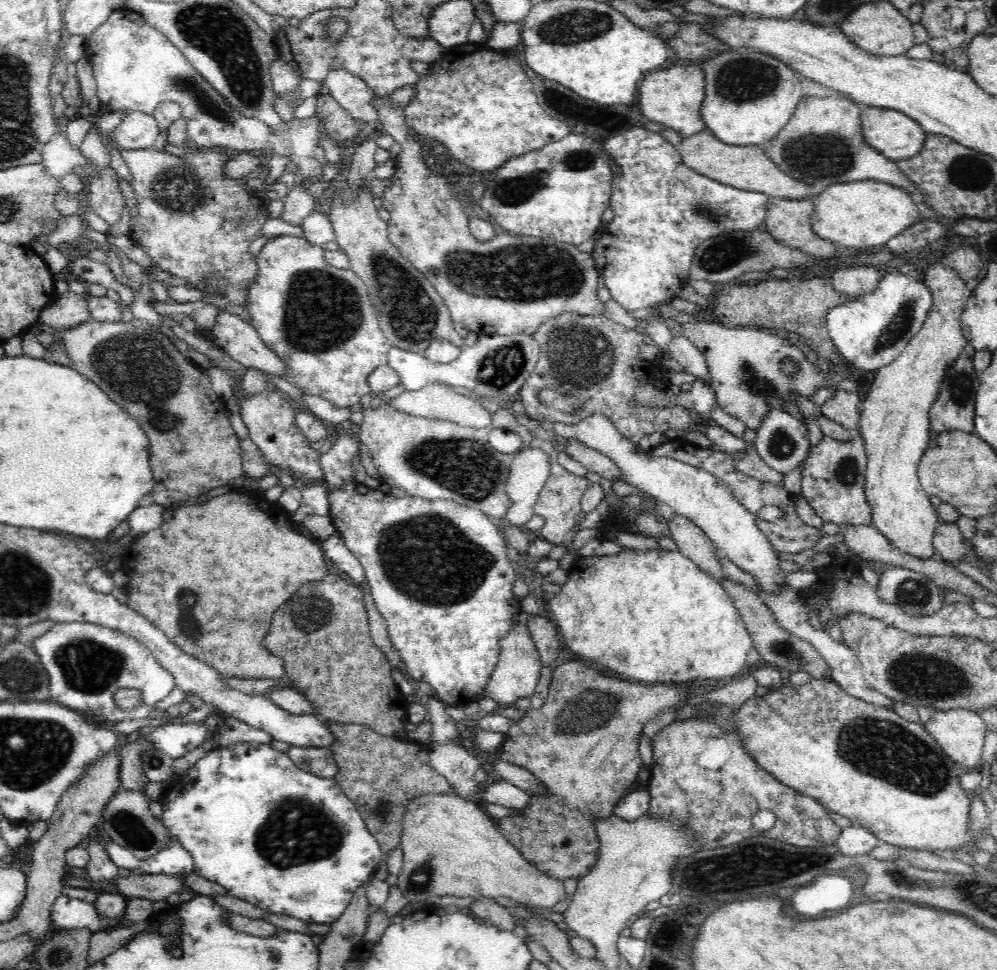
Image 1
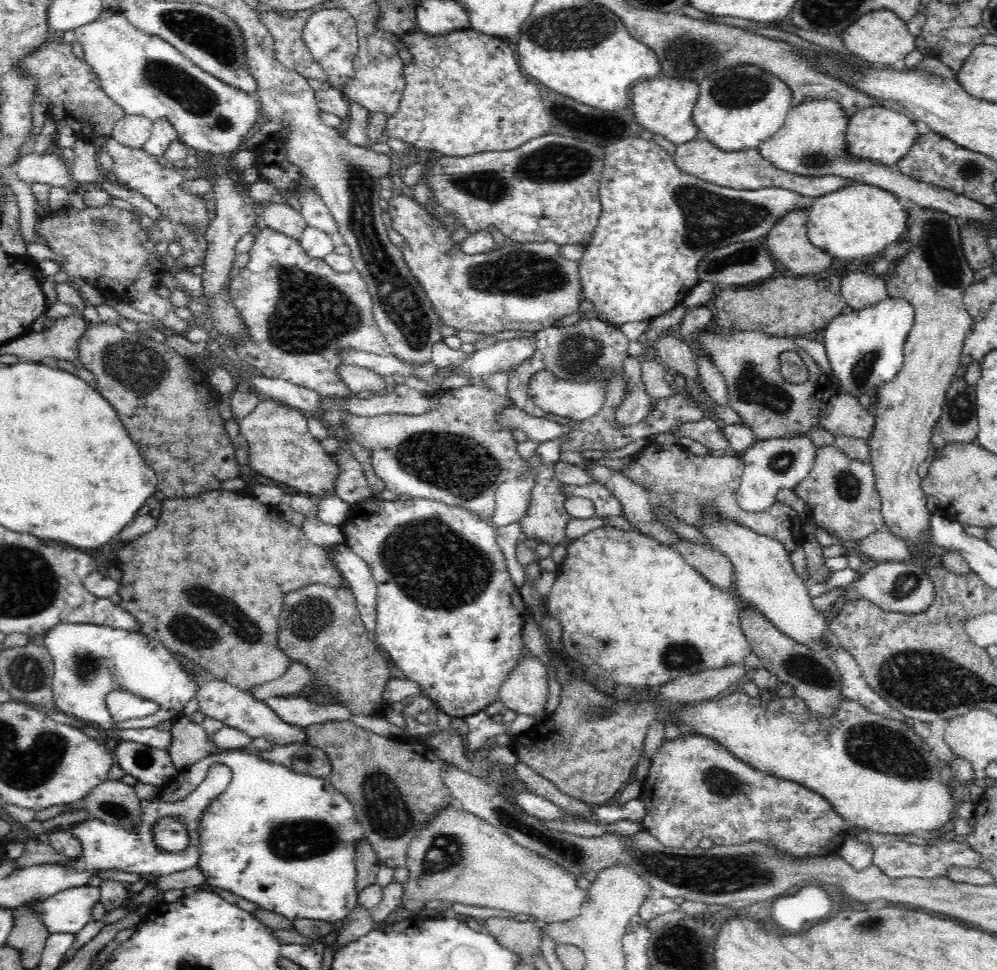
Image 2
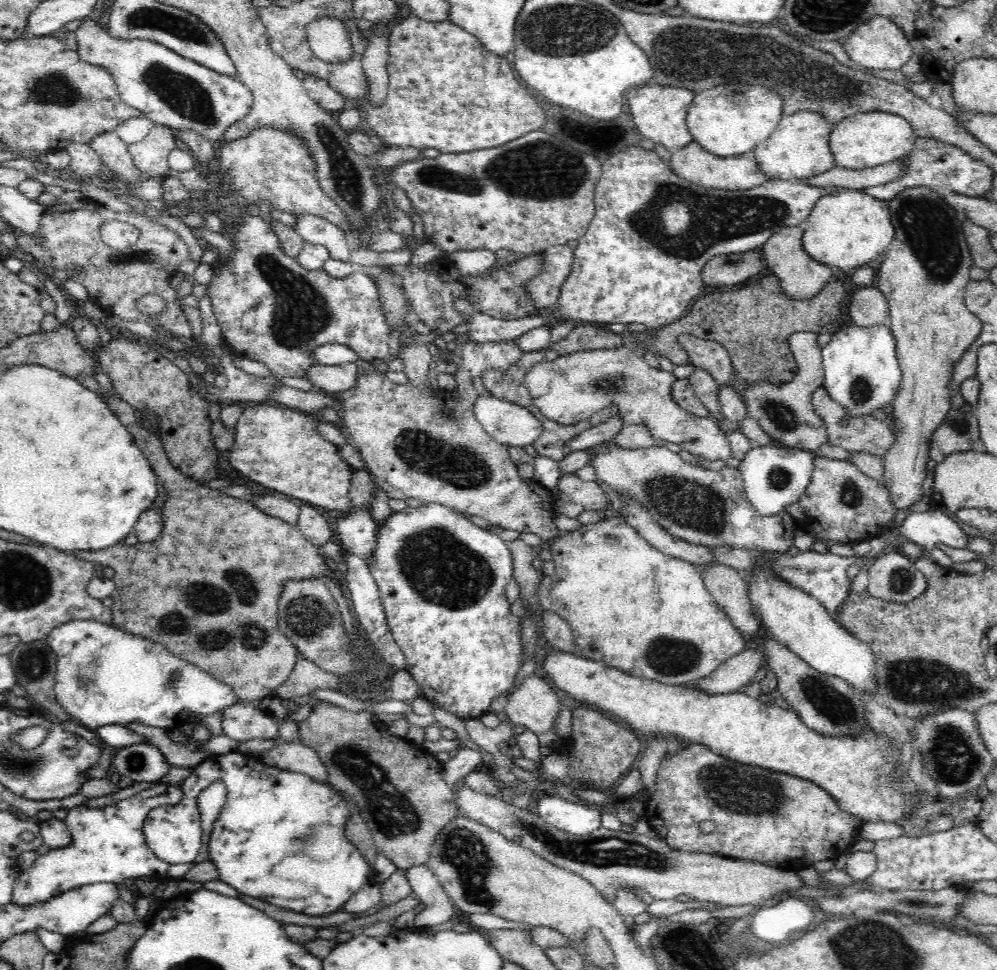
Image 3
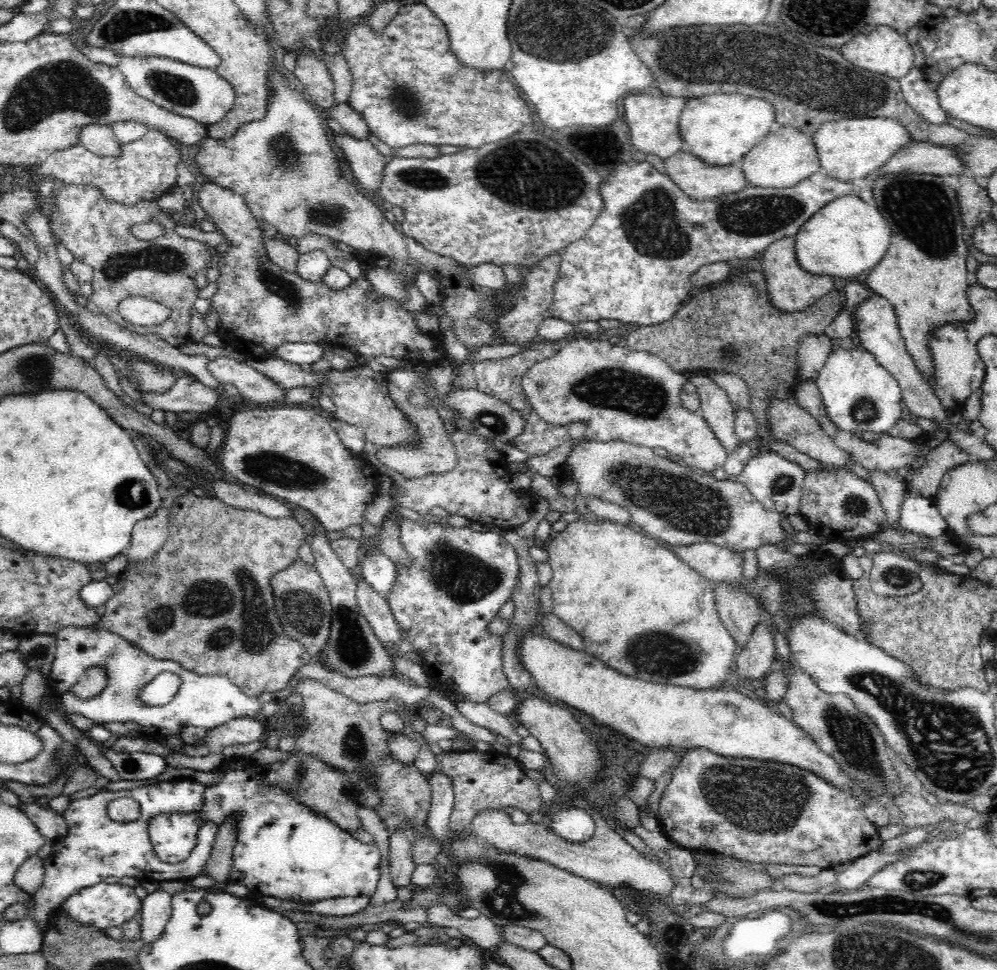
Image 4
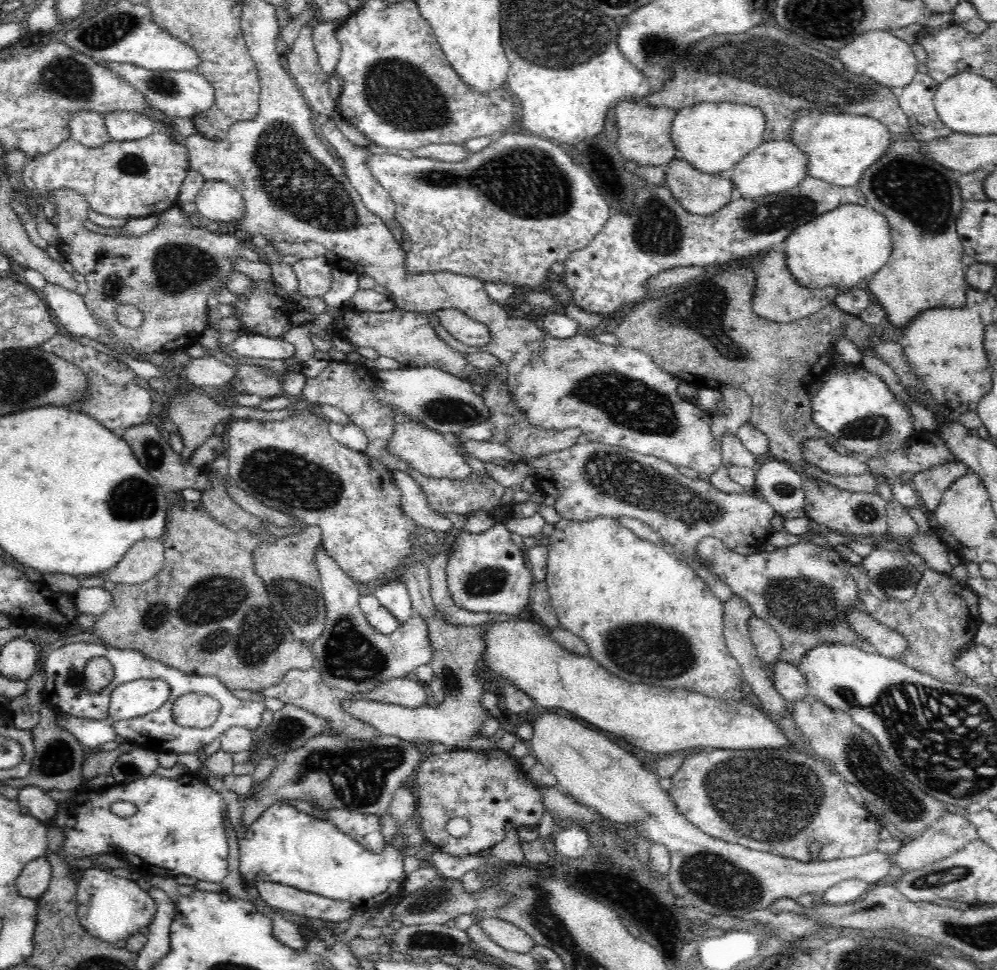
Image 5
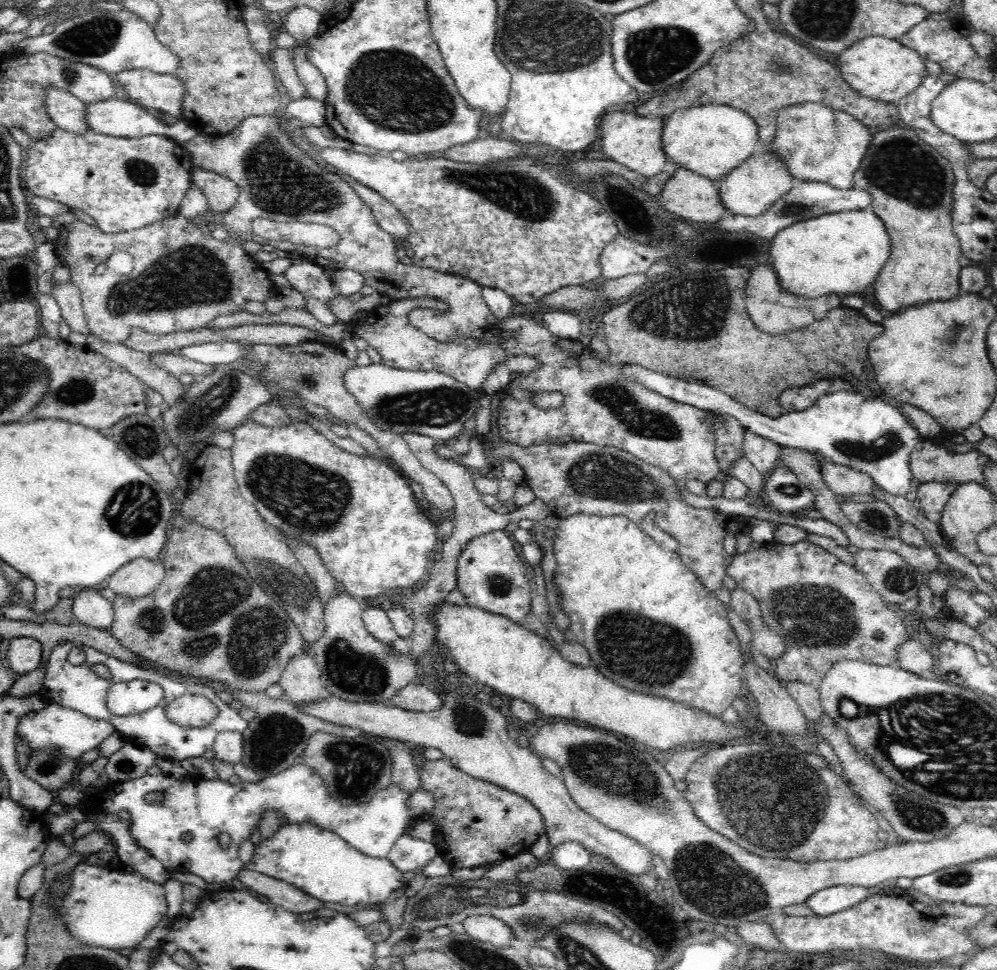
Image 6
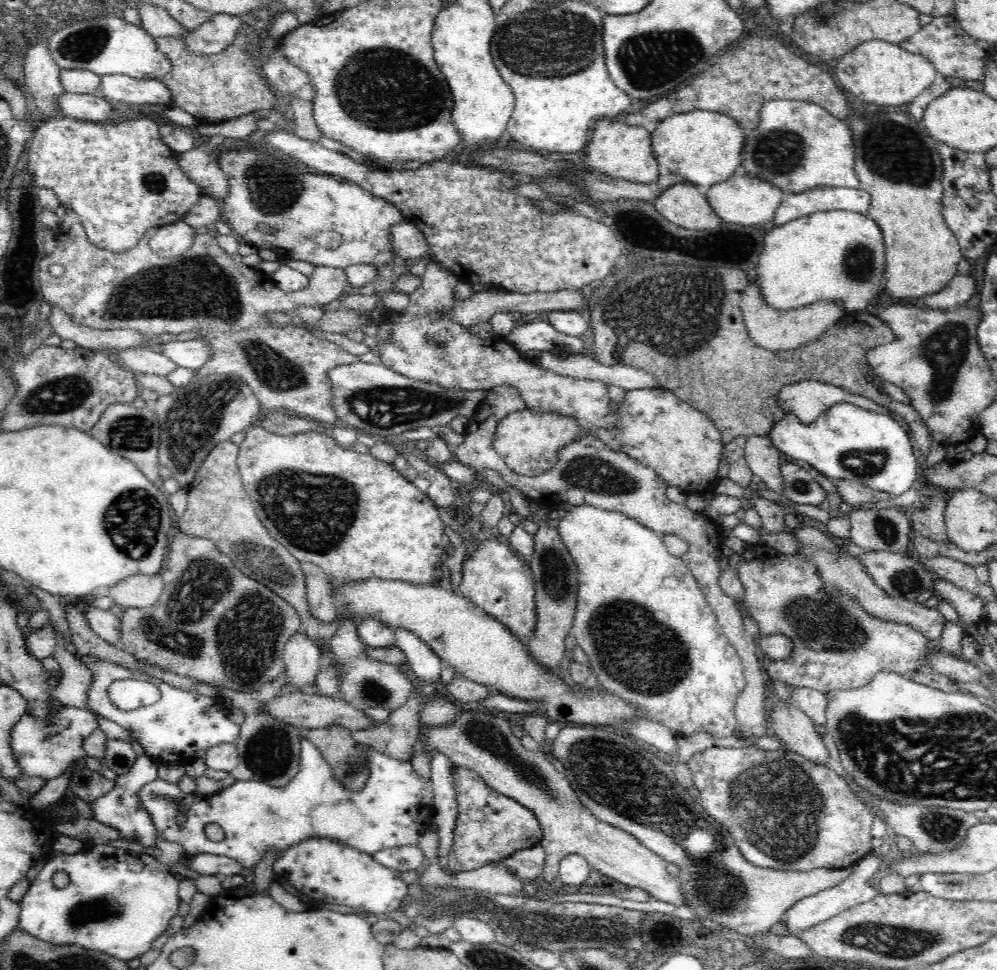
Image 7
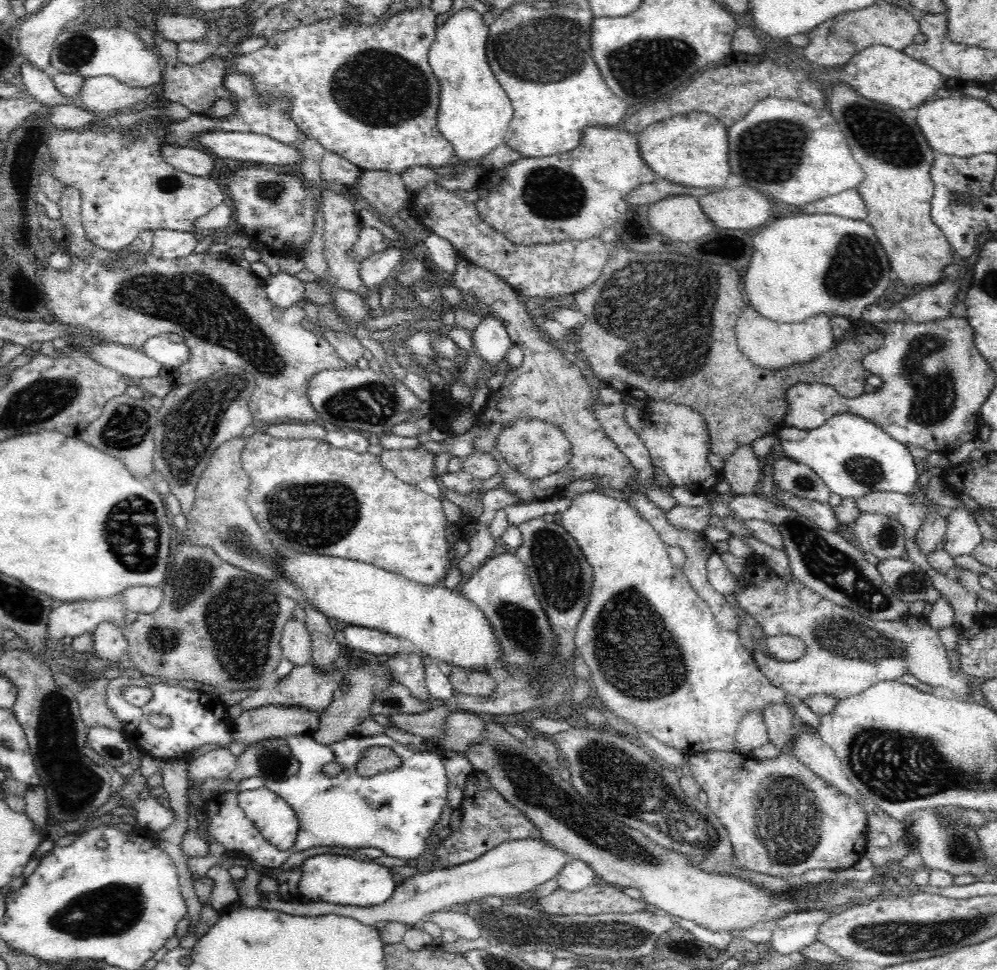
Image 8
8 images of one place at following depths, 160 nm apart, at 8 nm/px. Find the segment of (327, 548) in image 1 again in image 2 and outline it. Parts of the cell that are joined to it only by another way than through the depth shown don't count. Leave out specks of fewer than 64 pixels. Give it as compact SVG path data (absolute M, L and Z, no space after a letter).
M345 543L338 544L332 554L334 566L340 571L342 579L348 582L348 587L356 598L355 605L361 614L365 629L374 636L378 592L368 564Z

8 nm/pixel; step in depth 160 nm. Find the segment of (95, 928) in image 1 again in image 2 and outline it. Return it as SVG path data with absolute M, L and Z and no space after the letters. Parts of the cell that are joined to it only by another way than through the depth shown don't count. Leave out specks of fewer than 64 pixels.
M91 885L67 888L35 904L37 917L49 934L80 932L92 918L92 906L99 901L99 890Z

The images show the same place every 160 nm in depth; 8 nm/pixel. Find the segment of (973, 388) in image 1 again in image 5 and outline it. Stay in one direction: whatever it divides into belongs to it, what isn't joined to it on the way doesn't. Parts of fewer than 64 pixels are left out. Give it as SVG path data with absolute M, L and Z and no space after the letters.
M954 460L954 462L944 462L934 468L926 468L918 474L910 476L916 486L916 492L919 499L925 506L925 510L933 512L942 500L946 490L964 474L970 470L963 462Z

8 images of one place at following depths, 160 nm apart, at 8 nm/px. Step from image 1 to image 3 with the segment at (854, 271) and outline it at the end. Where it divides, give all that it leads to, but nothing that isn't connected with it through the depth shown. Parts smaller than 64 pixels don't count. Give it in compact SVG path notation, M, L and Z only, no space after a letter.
M858 288L847 299L851 324L860 327L885 326L891 319L888 310L888 299L878 288Z

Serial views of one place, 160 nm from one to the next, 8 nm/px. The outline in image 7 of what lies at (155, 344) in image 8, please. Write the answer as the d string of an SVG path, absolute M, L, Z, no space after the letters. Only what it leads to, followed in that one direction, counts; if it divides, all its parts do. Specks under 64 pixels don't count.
M186 340L160 343L156 346L160 354L167 356L177 366L182 368L191 368L199 370L199 368L208 360L211 355L211 346L200 340Z

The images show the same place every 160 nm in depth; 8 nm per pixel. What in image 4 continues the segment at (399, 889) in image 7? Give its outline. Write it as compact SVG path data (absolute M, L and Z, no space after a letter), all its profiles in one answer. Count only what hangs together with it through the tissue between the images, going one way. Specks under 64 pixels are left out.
M226 759L217 771L223 774L223 779L217 785L205 786L204 805L198 812L172 812L150 818L150 842L162 861L173 865L182 852L188 854L190 834L197 834L204 821L212 821L219 828L230 815L236 815L238 840L234 844L229 882L244 884L264 897L296 899L302 903L371 897L376 892L382 866L382 852L376 845L352 837L350 832L292 799L281 788L267 788L262 780L262 764L251 759Z

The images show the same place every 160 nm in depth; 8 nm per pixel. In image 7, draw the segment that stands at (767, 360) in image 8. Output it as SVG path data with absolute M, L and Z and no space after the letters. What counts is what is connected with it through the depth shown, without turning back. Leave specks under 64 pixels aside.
M753 279L742 294L741 311L749 337L754 344L766 350L796 350L804 344L810 344L812 340L818 340L826 330L830 329L838 320L842 319L846 312L841 301L818 301L808 306L800 306L794 310L776 310L763 299L761 290Z

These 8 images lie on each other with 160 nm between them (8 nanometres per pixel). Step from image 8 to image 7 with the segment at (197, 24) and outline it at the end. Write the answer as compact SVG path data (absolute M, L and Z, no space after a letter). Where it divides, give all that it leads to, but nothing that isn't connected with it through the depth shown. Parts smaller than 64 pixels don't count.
M138 2L135 6L141 18L142 27L155 40L163 37L180 37L186 33L186 29L180 25L180 22L174 21L165 8L146 2Z

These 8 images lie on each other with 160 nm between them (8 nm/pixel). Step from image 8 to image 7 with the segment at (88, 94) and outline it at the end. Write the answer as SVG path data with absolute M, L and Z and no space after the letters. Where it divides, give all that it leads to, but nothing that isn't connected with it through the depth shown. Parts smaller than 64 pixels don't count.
M110 75L100 78L99 97L108 103L126 104L162 104L172 105L170 89L160 79L138 80L125 75Z

